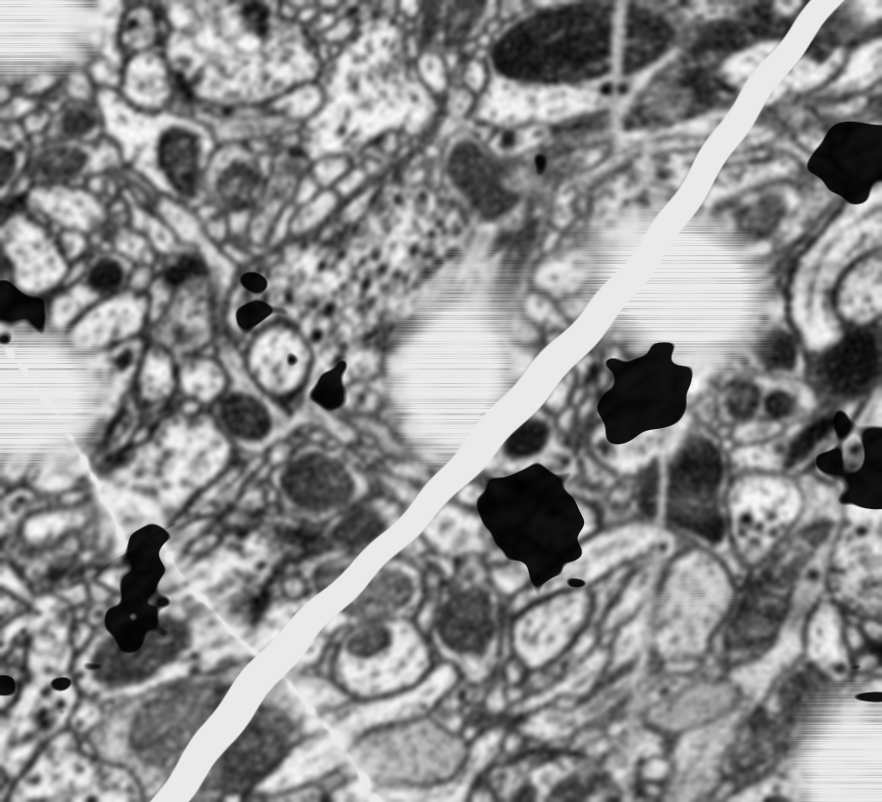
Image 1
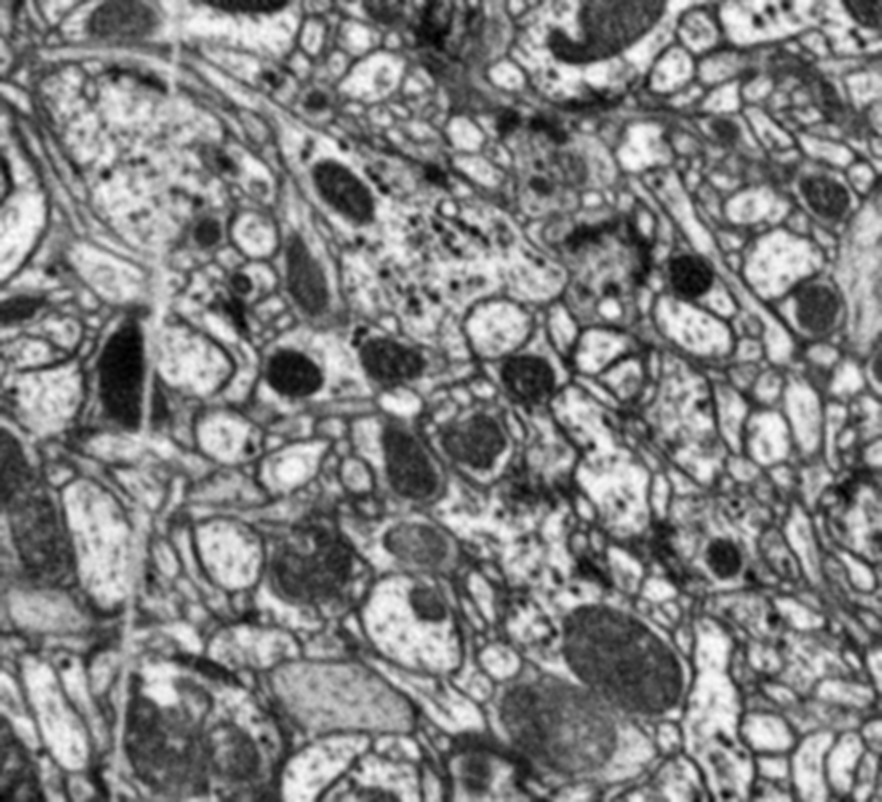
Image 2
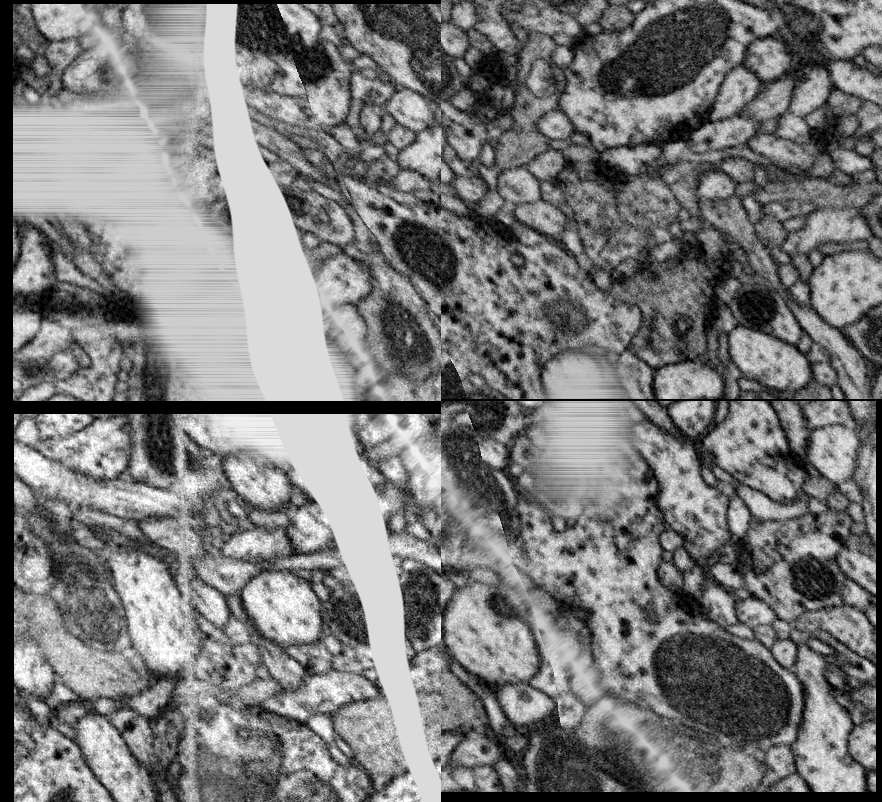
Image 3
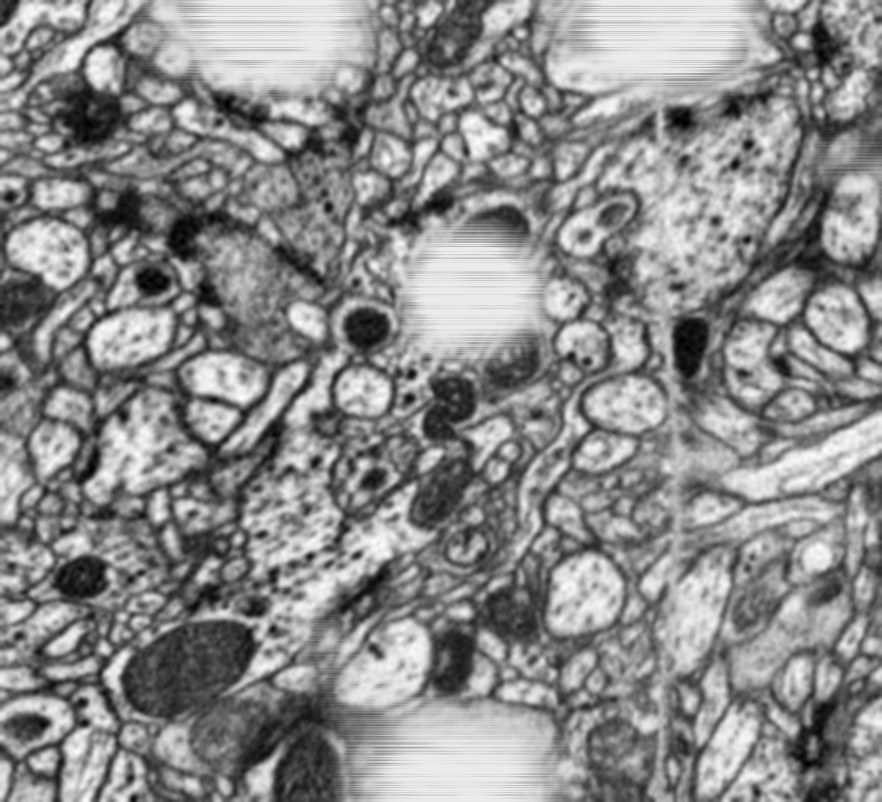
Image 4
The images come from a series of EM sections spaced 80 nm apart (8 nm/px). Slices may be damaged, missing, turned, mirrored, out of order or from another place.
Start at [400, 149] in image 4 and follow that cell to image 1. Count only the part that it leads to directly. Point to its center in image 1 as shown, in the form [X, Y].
[326, 171]

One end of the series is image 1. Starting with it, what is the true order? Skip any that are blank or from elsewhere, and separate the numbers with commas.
1, 2, 3, 4

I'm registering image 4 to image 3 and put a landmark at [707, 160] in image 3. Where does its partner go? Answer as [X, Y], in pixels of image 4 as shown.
[208, 138]

